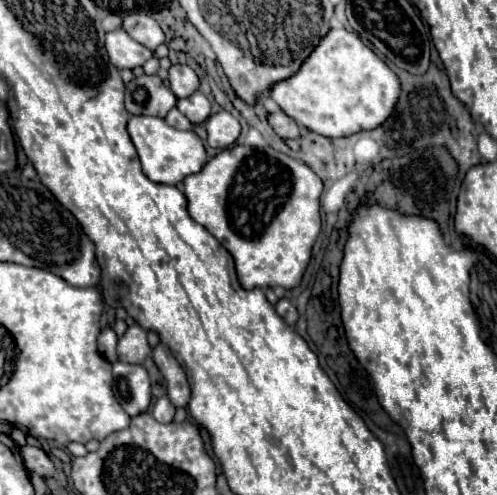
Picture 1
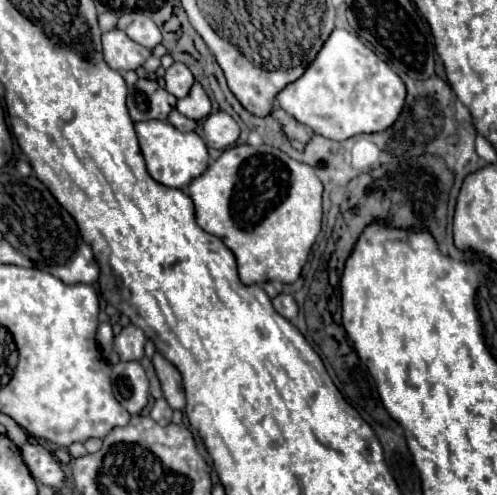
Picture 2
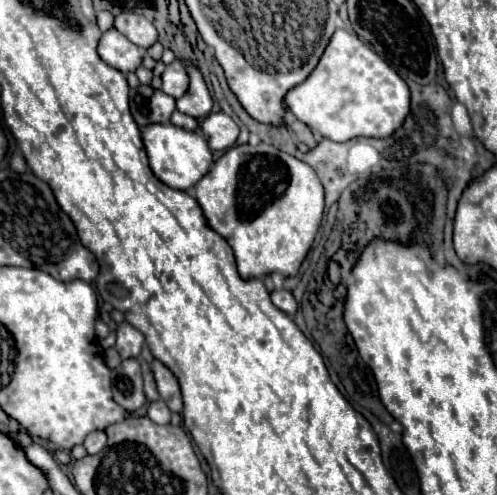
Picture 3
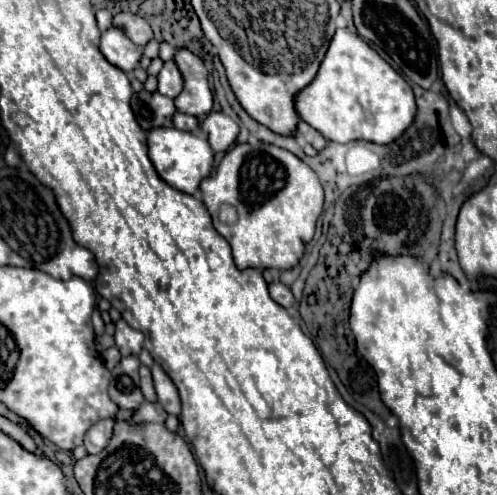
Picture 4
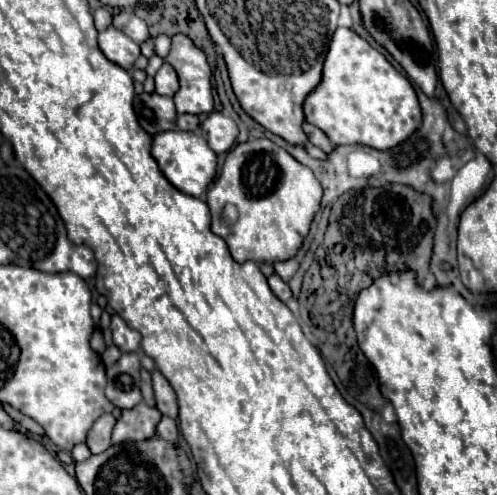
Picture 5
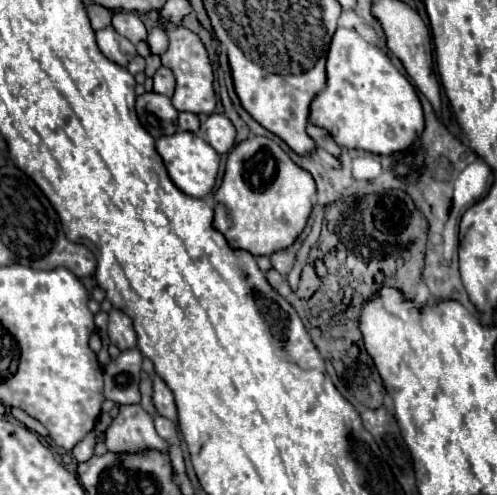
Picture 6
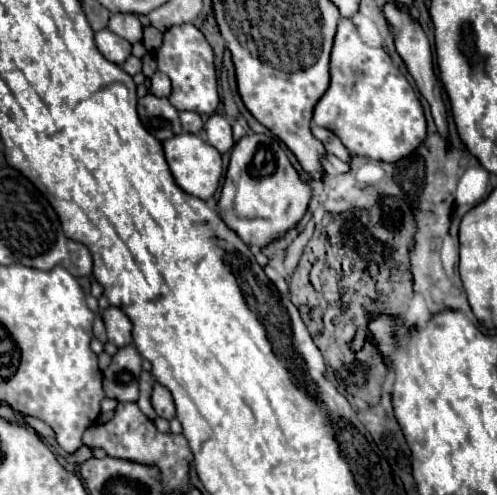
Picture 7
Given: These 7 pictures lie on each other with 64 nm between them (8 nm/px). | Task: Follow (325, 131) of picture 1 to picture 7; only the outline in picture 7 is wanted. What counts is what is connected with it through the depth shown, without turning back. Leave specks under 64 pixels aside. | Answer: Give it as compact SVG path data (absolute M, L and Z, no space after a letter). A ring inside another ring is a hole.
M342 18L338 24L338 32L334 38L334 48L332 48L332 60L330 60L330 88L326 94L318 100L314 108L314 124L324 126L332 130L342 144L358 156L366 156L378 162L398 162L412 154L426 138L426 118L420 100L416 98L412 86L404 78L404 74L392 64L390 56L386 54L383 46L379 46L374 41L374 37L382 37L380 33L370 33L369 36L361 38L358 28L354 26L352 20Z

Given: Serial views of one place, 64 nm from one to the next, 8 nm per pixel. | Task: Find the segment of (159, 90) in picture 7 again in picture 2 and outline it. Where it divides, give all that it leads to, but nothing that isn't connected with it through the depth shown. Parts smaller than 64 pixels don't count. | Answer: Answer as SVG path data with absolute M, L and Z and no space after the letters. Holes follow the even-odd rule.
M174 62L166 74L164 74L164 80L166 80L166 90L176 96L176 98L184 98L192 84L194 84L194 76L192 72L182 64L182 62Z

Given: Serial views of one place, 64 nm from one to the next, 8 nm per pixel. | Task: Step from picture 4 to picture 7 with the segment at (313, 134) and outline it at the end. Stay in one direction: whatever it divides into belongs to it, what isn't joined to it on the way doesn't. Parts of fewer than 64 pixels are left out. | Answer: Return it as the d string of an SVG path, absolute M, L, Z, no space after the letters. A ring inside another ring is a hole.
M312 126L312 134L326 146L326 150L328 150L330 154L338 156L338 158L344 160L344 162L350 162L352 154L346 150L346 146L340 142L340 138L338 138L334 132L330 132L328 128L322 128L322 126Z

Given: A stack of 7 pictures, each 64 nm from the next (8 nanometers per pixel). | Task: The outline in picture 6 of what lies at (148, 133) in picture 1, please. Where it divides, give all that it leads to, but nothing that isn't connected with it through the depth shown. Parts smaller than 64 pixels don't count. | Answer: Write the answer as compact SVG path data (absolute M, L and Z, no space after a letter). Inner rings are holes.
M178 130L176 136L162 136L158 142L156 142L156 150L160 152L164 164L166 164L166 170L172 178L172 182L188 196L194 196L194 198L204 198L212 192L214 184L216 184L216 178L218 178L218 168L220 168L220 156L218 152L208 144L204 142L200 136L192 134L192 132L182 132Z

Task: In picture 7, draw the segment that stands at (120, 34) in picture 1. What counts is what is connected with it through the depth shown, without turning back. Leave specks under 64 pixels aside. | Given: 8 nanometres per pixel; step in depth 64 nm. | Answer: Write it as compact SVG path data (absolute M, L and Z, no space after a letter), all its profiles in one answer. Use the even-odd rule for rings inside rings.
M106 28L100 30L100 32L96 32L94 40L96 40L96 46L98 46L98 50L102 52L102 56L104 56L106 60L118 64L118 66L122 66L124 60L130 56L130 50L132 50L130 42L126 42L124 38L116 36L114 32L110 32L110 30L106 30Z

